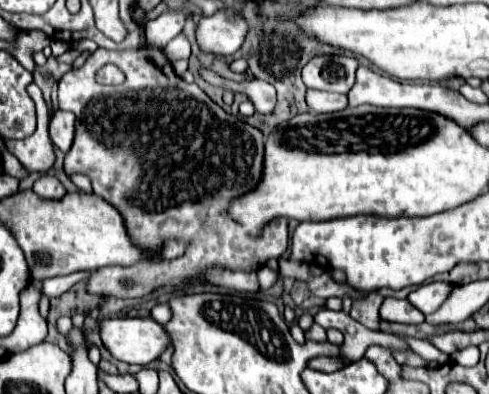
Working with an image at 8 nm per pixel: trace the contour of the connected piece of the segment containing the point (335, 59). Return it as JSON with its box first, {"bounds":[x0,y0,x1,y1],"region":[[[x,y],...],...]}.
{"bounds":[302,54,358,94],"region":[[[320,54],[302,68],[306,88],[348,94],[354,86],[354,72],[358,60],[346,54]]]}

